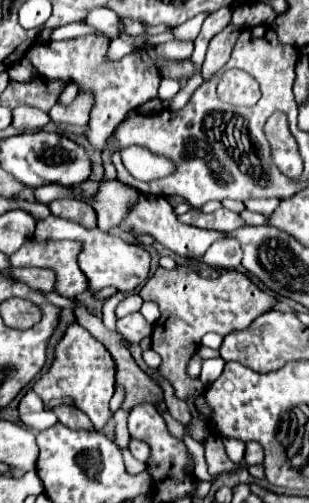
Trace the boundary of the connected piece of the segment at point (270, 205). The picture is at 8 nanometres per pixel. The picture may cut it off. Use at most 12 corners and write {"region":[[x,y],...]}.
{"region":[[274,198],[246,202],[248,210],[272,214],[278,206]]}

